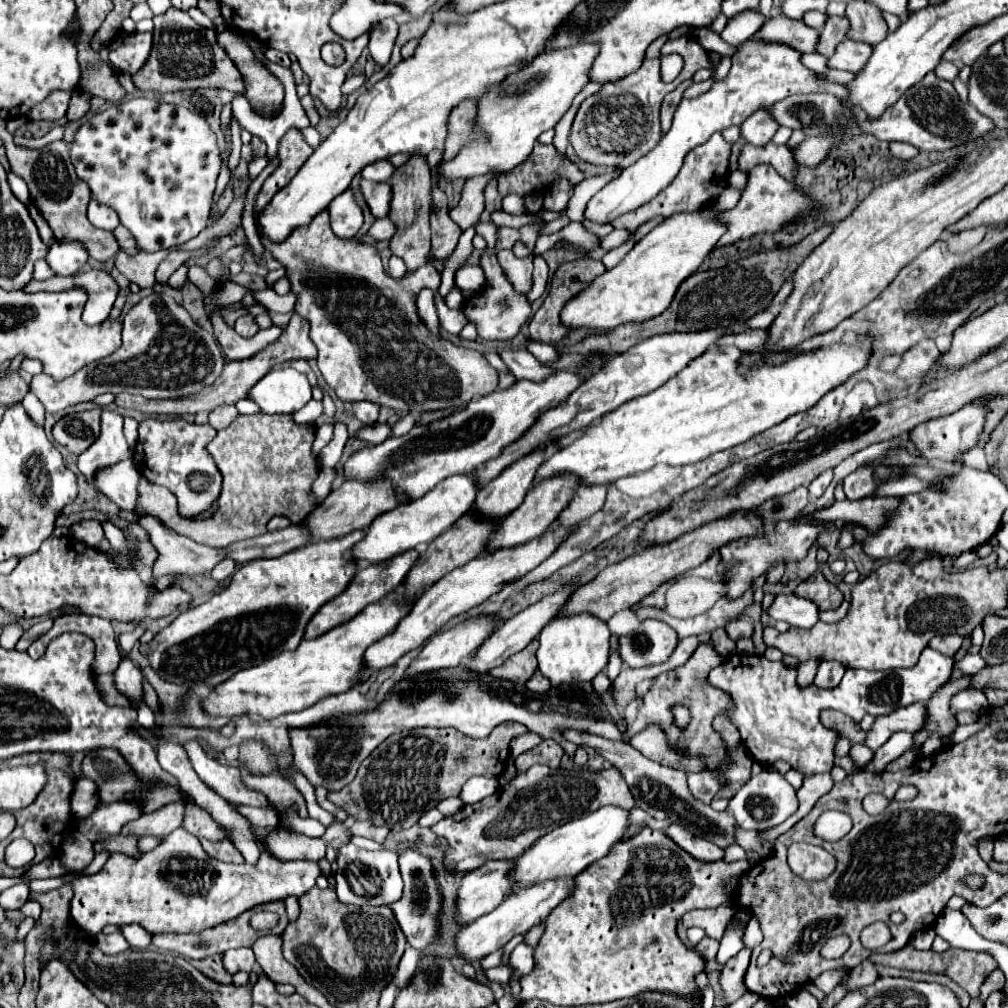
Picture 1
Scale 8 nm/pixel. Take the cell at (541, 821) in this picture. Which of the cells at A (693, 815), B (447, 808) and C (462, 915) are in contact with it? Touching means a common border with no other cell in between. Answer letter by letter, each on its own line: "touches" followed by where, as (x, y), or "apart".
A: touches (626, 783)
B: touches (454, 813)
C: touches (486, 862)

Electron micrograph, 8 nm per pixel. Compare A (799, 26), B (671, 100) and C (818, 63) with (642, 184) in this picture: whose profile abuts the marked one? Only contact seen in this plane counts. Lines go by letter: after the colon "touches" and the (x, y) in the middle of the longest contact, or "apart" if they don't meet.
A: touches (779, 41)
B: touches (673, 116)
C: touches (807, 65)

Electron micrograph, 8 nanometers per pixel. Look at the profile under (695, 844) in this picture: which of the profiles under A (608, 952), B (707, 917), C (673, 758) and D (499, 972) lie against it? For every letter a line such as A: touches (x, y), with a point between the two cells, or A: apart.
A: touches (689, 851)
B: apart
C: apart
D: apart

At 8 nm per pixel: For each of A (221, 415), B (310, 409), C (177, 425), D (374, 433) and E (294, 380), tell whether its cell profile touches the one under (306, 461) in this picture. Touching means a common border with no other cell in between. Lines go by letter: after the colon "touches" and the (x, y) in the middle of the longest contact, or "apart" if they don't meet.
A: touches (229, 425)
B: touches (299, 423)
C: touches (172, 493)
D: apart
E: touches (276, 414)

